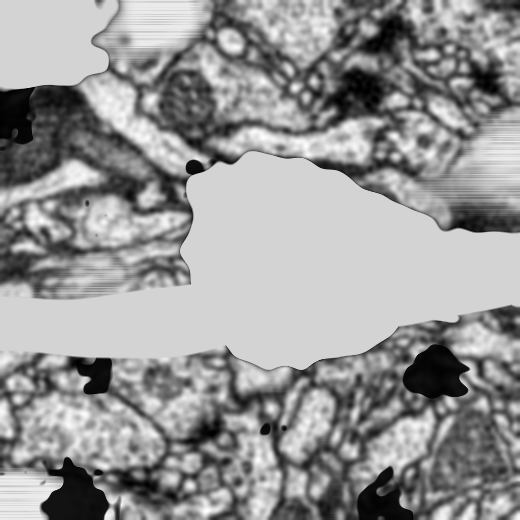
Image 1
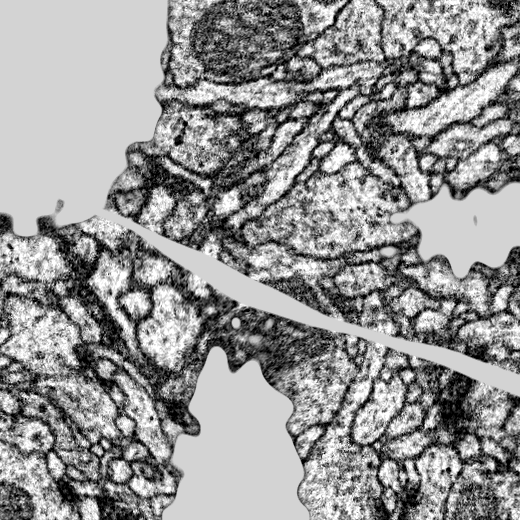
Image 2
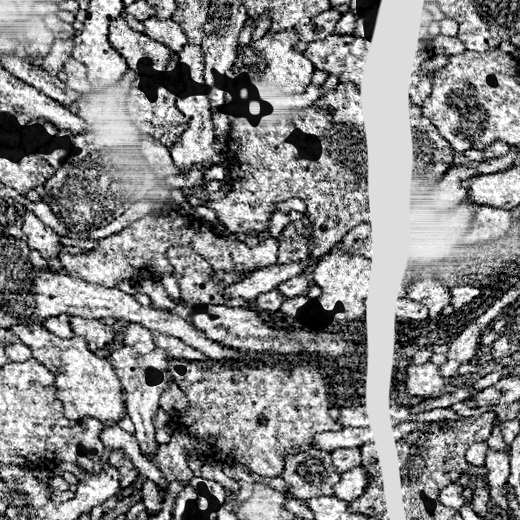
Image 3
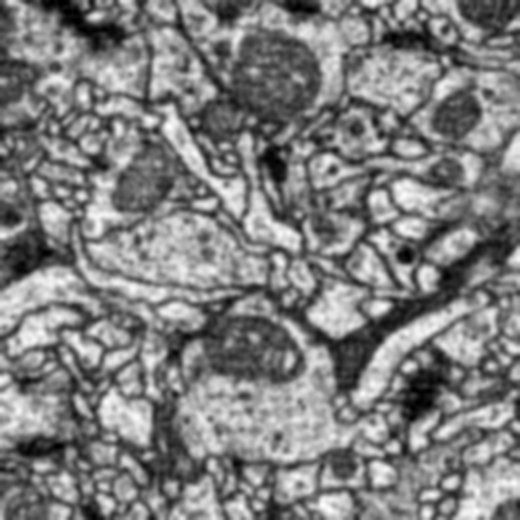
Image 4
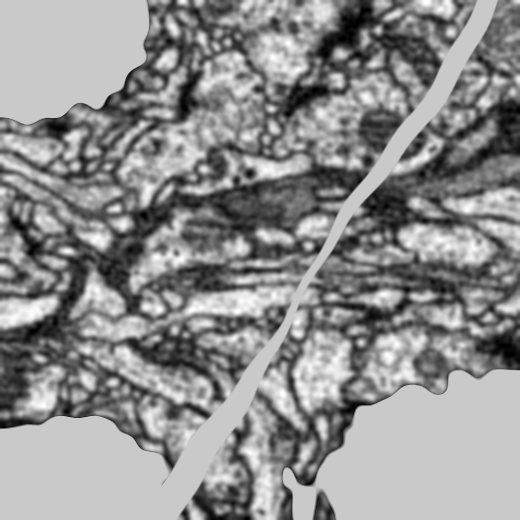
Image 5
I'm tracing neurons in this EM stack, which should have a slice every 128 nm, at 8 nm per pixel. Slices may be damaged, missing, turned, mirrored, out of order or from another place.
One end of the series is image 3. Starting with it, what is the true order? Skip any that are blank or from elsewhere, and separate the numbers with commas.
3, 4, 2, 1, 5

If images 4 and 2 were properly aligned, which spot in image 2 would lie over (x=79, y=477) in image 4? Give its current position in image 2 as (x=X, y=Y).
(x=423, y=466)

